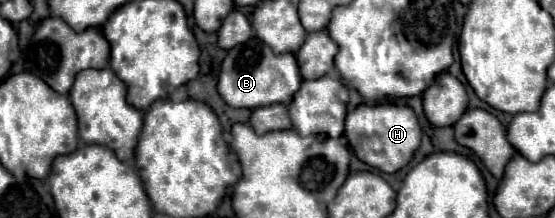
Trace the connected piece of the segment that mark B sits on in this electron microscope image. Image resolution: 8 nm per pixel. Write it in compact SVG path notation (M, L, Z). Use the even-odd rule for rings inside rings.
M250 38L244 44L228 50L228 56L222 62L218 92L226 104L232 108L258 108L270 104L290 104L294 92L298 90L302 76L298 74L298 64L294 54L274 54L270 46L266 46L258 38Z

